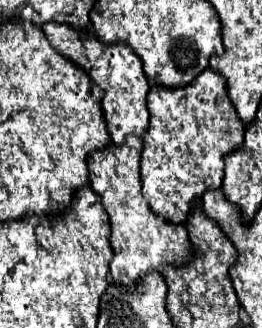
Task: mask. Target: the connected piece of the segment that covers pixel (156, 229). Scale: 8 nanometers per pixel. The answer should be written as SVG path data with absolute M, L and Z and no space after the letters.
M128 136L124 144L110 144L102 150L94 150L88 154L88 170L90 184L100 194L102 204L110 216L110 246L114 250L114 258L110 262L110 274L116 284L126 288L136 286L136 280L144 276L148 270L160 270L166 264L180 264L190 256L190 240L188 232L182 224L172 224L164 216L152 212L150 204L142 196L140 184L140 154L142 140L138 136Z

